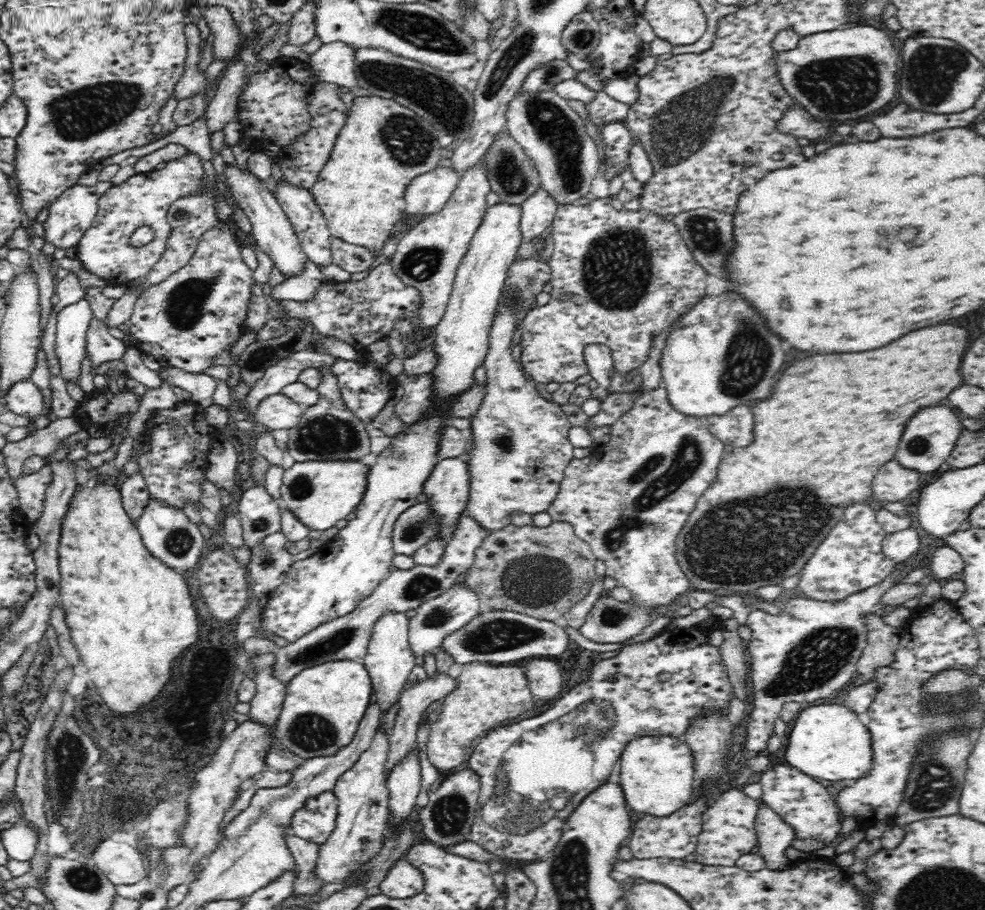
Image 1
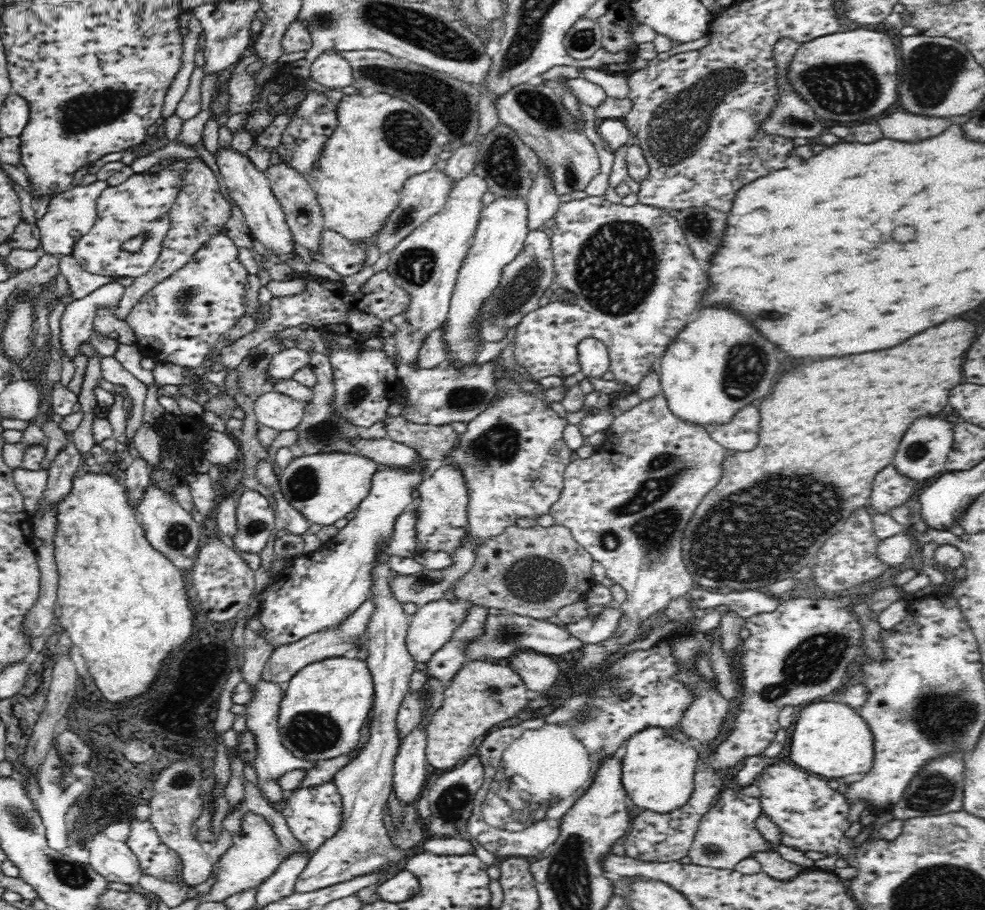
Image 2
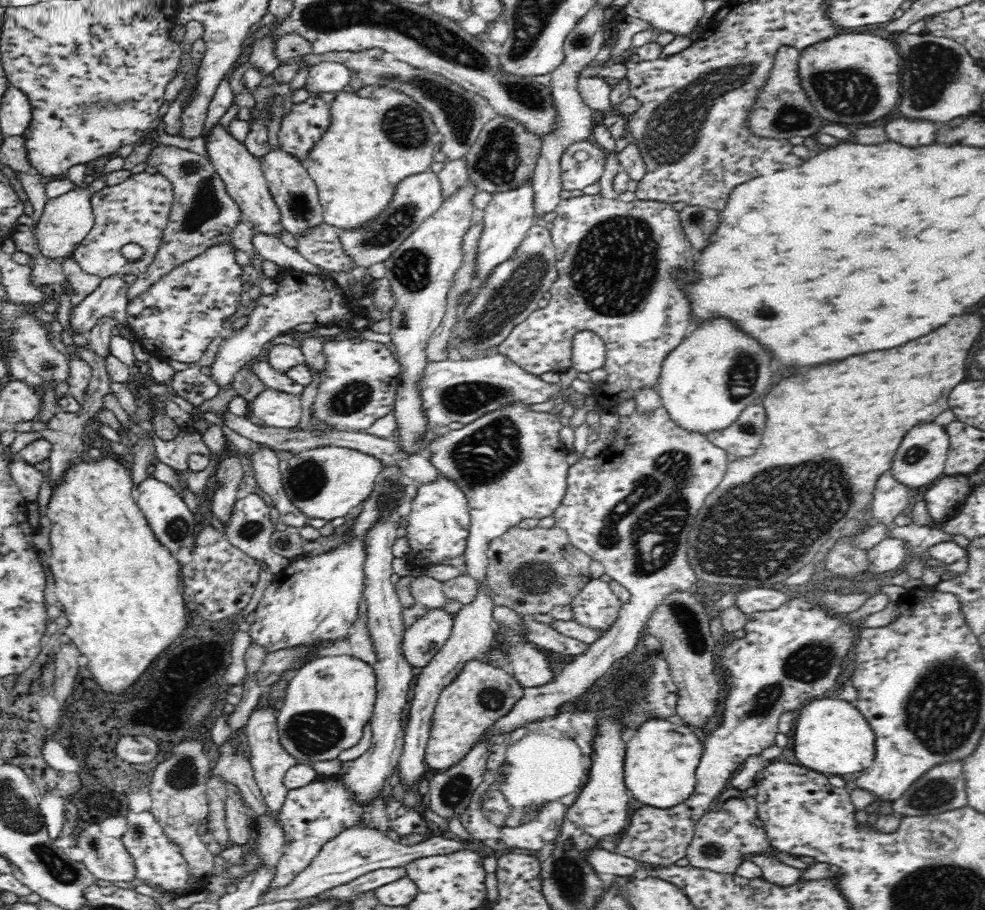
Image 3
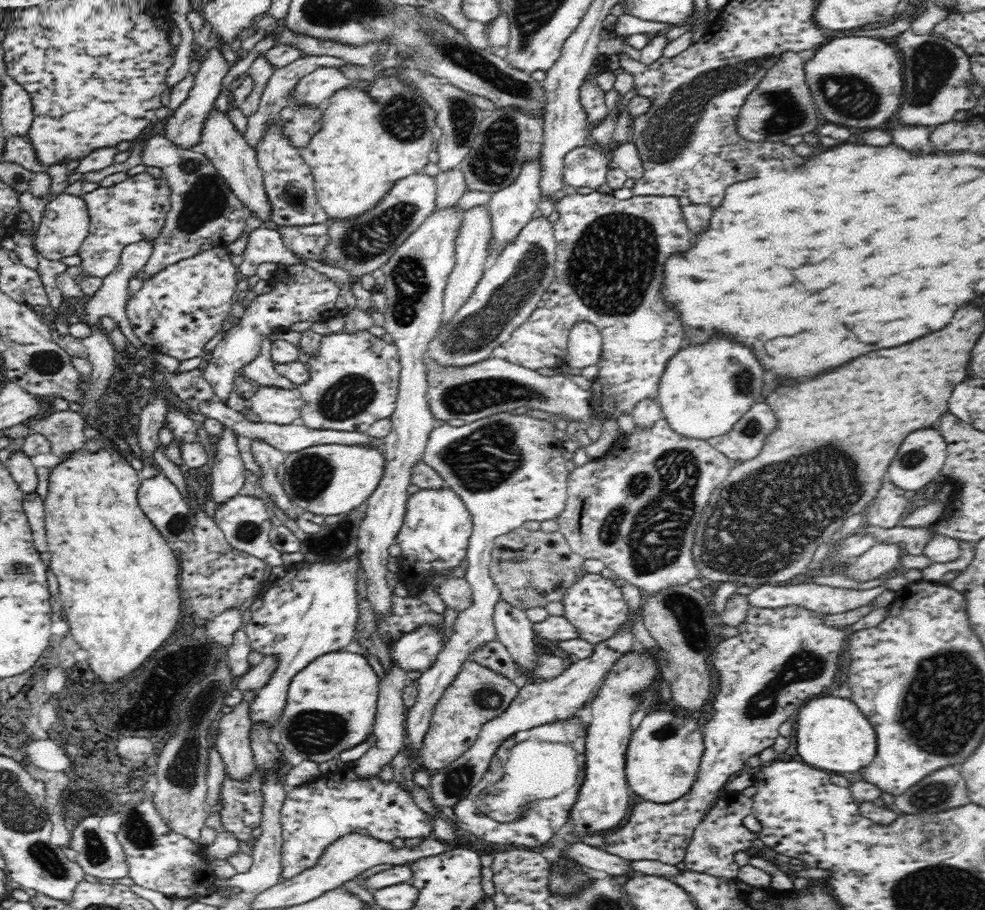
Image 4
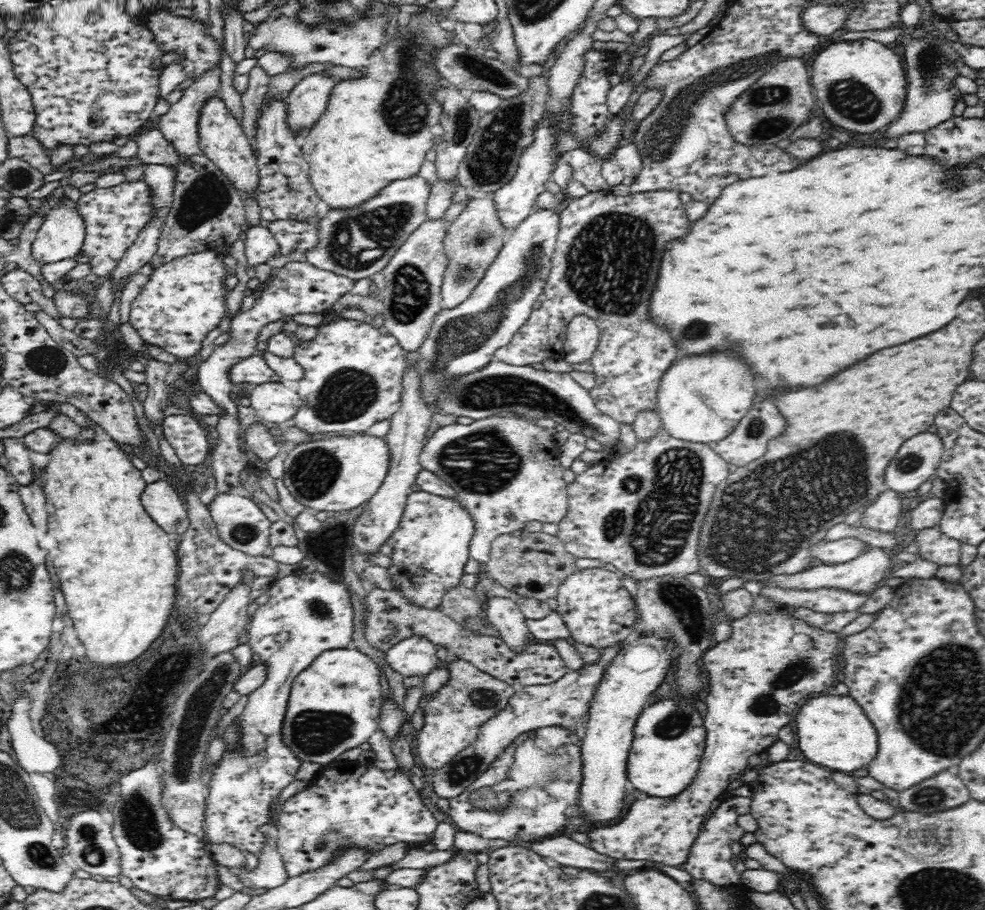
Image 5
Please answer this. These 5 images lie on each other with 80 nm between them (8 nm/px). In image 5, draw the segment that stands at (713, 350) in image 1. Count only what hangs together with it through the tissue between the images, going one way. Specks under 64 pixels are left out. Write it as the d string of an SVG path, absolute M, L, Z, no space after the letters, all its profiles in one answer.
M712 352L702 356L680 356L662 375L657 392L657 414L671 437L695 443L710 444L726 438L750 410L756 394L756 378L736 354Z

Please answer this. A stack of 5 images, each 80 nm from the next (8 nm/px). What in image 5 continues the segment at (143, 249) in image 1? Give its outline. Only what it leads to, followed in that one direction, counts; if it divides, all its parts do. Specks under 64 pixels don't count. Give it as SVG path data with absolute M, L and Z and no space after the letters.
M122 182L110 188L93 189L78 198L77 212L84 221L86 231L82 245L86 256L92 265L92 278L101 279L112 273L128 247L138 238L140 230L152 221L150 187L146 182Z

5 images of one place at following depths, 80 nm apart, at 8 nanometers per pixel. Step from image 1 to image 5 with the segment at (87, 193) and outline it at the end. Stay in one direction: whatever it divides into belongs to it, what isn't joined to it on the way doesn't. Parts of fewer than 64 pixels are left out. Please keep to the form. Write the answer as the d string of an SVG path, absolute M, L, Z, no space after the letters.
M66 200L62 206L50 210L47 214L46 220L44 220L42 226L37 230L36 238L30 244L32 259L36 259L36 263L40 266L76 256L82 250L86 234L84 221L77 212L77 202Z

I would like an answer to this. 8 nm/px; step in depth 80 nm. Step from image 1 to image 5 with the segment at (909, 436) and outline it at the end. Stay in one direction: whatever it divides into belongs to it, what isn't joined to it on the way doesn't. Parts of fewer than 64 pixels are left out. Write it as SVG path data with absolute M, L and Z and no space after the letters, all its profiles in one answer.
M926 431L906 439L884 472L886 488L902 496L912 495L922 482L936 477L942 453L937 433Z

